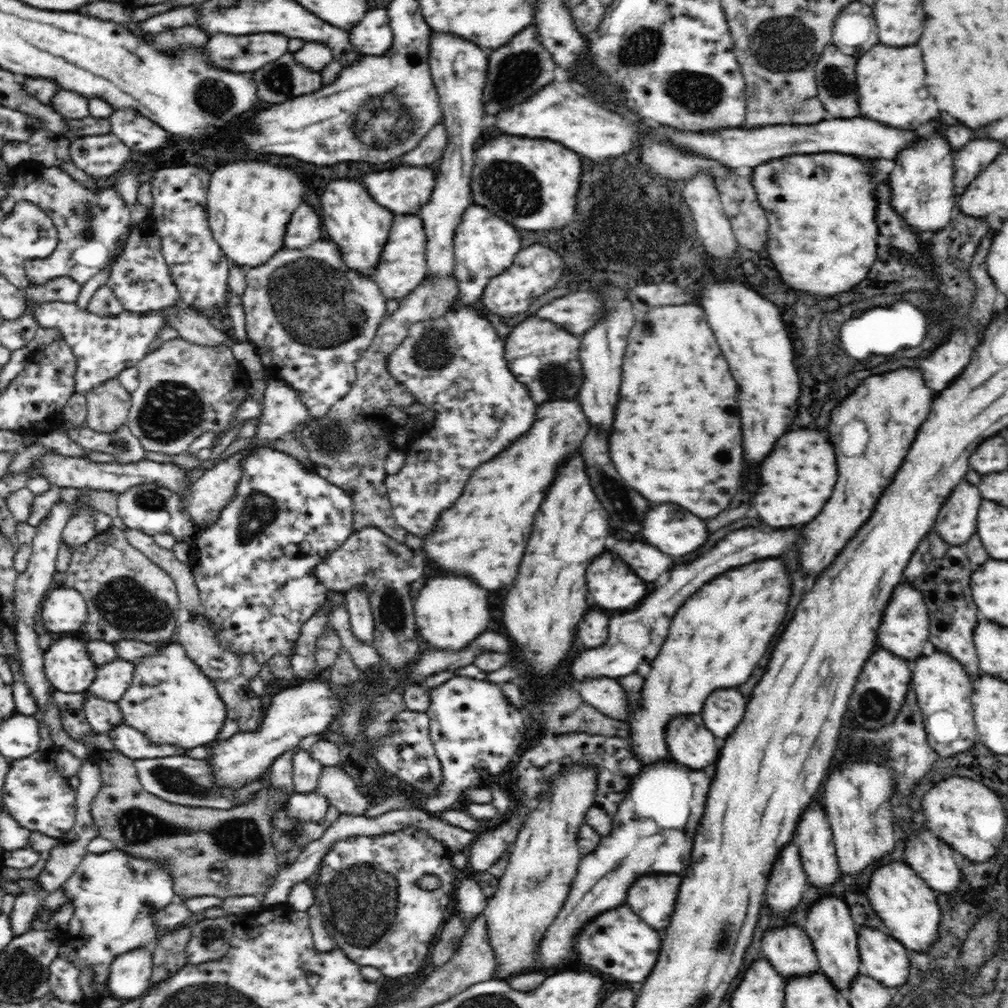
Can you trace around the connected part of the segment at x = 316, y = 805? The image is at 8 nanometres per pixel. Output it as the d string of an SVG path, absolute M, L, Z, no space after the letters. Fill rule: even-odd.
M318 791L294 793L285 802L288 816L304 822L320 822L325 818L328 807L329 801Z

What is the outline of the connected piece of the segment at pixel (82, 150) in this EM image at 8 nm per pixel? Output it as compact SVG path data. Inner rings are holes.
M113 133L108 136L80 137L71 144L70 155L72 155L73 164L83 171L82 176L92 178L96 182L102 179L104 183L110 183L114 179L115 173L119 172L123 165L131 159L132 151Z

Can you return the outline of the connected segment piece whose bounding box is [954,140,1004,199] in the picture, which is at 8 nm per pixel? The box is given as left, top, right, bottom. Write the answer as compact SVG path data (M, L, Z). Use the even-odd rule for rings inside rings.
M970 140L954 154L954 182L956 182L955 196L960 198L960 190L966 190L968 182L980 174L996 156L1004 152L1004 146L992 140Z

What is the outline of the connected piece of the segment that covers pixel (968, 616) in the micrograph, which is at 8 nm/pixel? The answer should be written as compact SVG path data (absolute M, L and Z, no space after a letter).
M949 545L942 558L931 557L928 560L922 576L916 577L911 584L921 592L928 606L931 621L929 641L936 646L935 650L950 654L950 657L955 658L964 666L969 677L975 679L981 674L973 642L980 612L974 604L970 590L973 568L961 546Z

